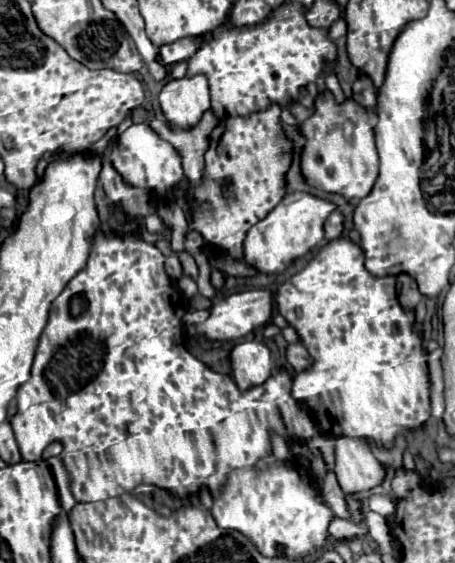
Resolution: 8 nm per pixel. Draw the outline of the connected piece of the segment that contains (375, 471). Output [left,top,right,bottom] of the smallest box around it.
[336,438,386,494]

